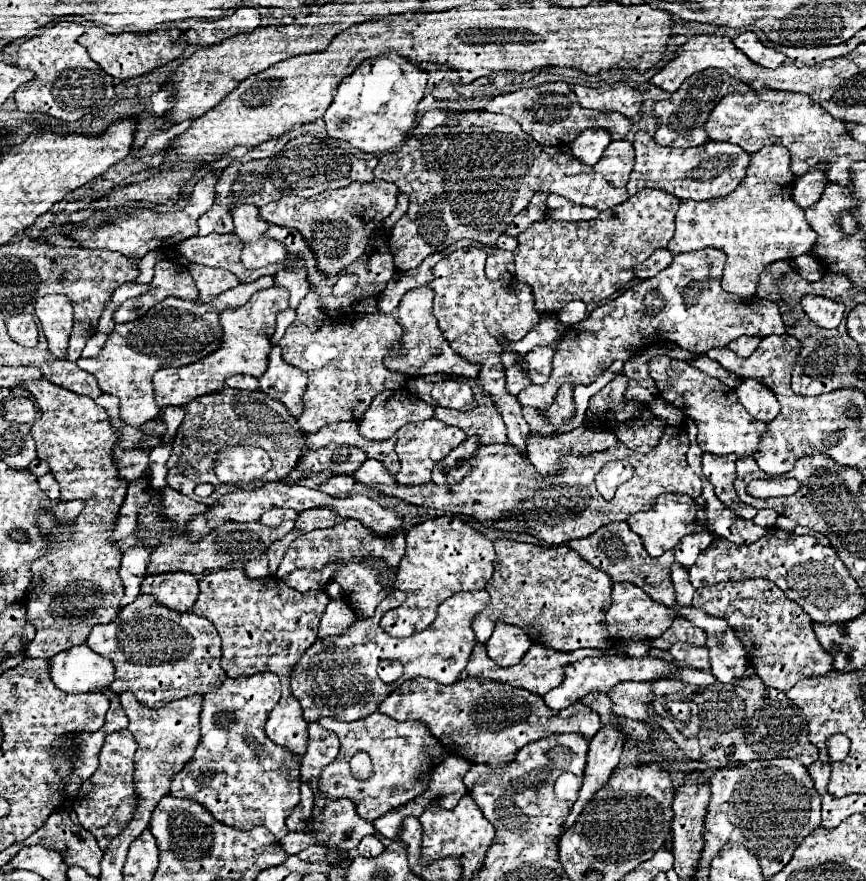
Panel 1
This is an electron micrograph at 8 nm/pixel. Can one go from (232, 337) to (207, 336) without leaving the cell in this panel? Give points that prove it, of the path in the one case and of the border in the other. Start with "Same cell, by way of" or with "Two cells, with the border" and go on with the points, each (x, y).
Two cells, with the border (196, 362), (208, 356), (219, 347), (219, 342), (222, 338), (222, 328), (218, 315), (220, 311), (226, 310)

